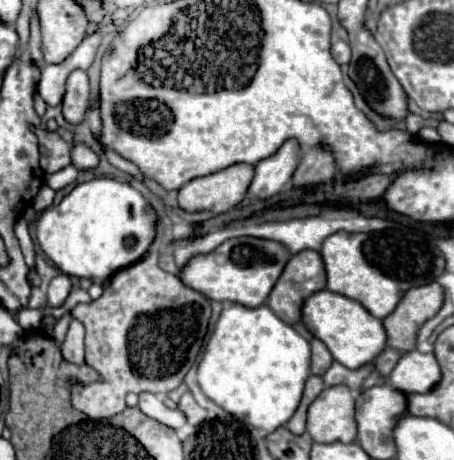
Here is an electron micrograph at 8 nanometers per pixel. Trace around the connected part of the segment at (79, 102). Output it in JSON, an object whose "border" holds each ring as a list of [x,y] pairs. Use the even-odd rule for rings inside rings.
{"border":[[[73,70],[67,78],[65,98],[63,98],[63,118],[77,126],[85,120],[85,114],[89,110],[89,78],[83,70]]]}

